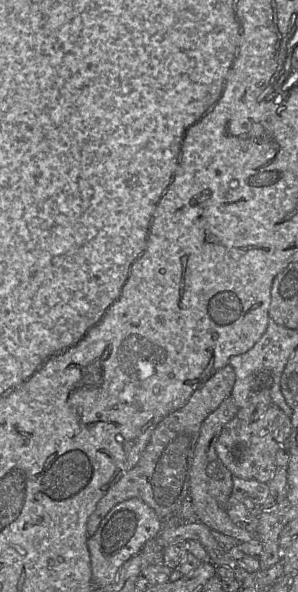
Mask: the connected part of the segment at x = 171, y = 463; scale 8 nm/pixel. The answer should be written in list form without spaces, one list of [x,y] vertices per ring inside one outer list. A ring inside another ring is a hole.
[[[226,365],[197,389],[186,405],[167,415],[156,426],[137,465],[112,485],[97,503],[87,522],[89,537],[95,534],[100,522],[115,505],[131,498],[142,500],[163,521],[175,516],[184,500],[189,497],[190,470],[202,423],[231,396],[235,380],[234,369],[231,365]]]

